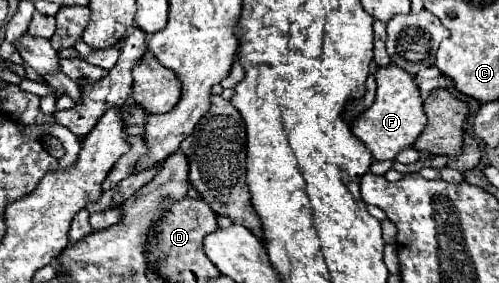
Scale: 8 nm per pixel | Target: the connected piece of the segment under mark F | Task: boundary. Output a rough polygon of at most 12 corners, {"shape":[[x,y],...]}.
{"shape":[[379,67],[375,101],[351,129],[393,161],[427,123],[407,71]]}

